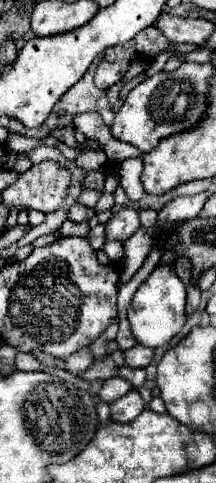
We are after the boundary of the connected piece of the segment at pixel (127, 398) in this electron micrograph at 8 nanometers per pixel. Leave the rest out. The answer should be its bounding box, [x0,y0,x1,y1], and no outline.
[110,390,144,422]

